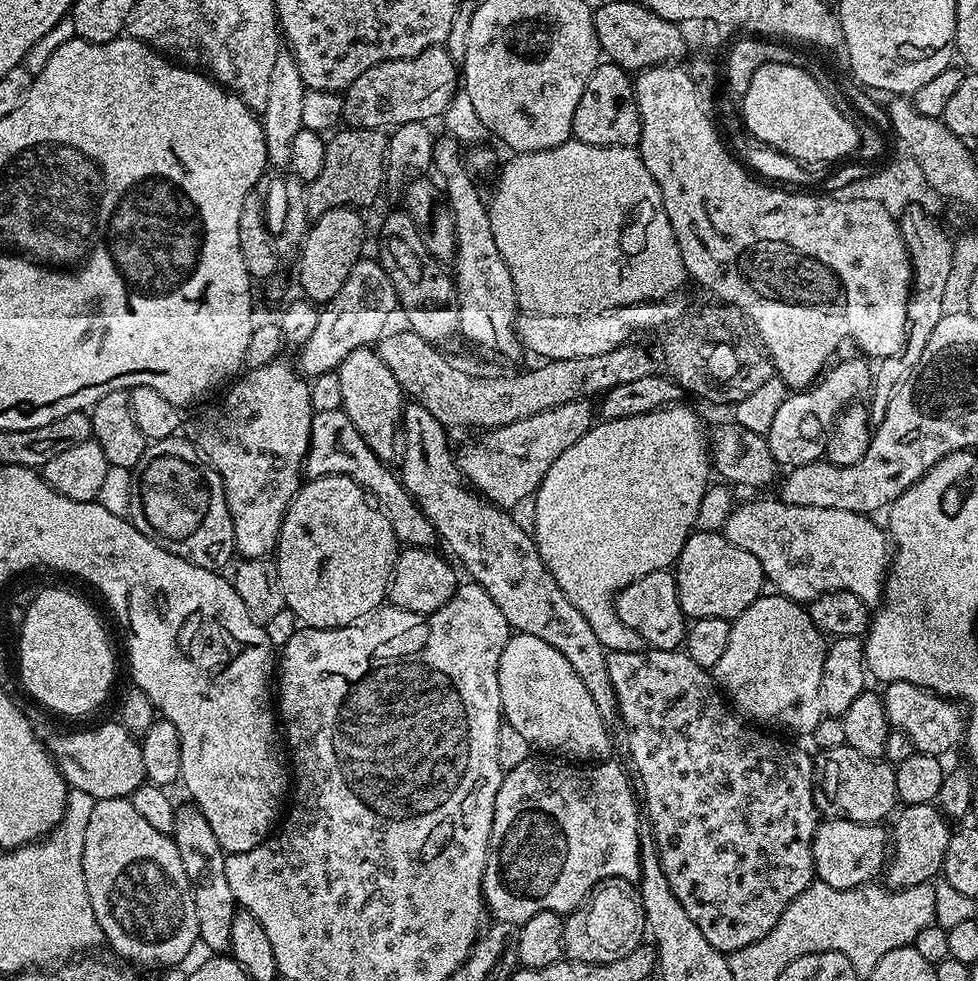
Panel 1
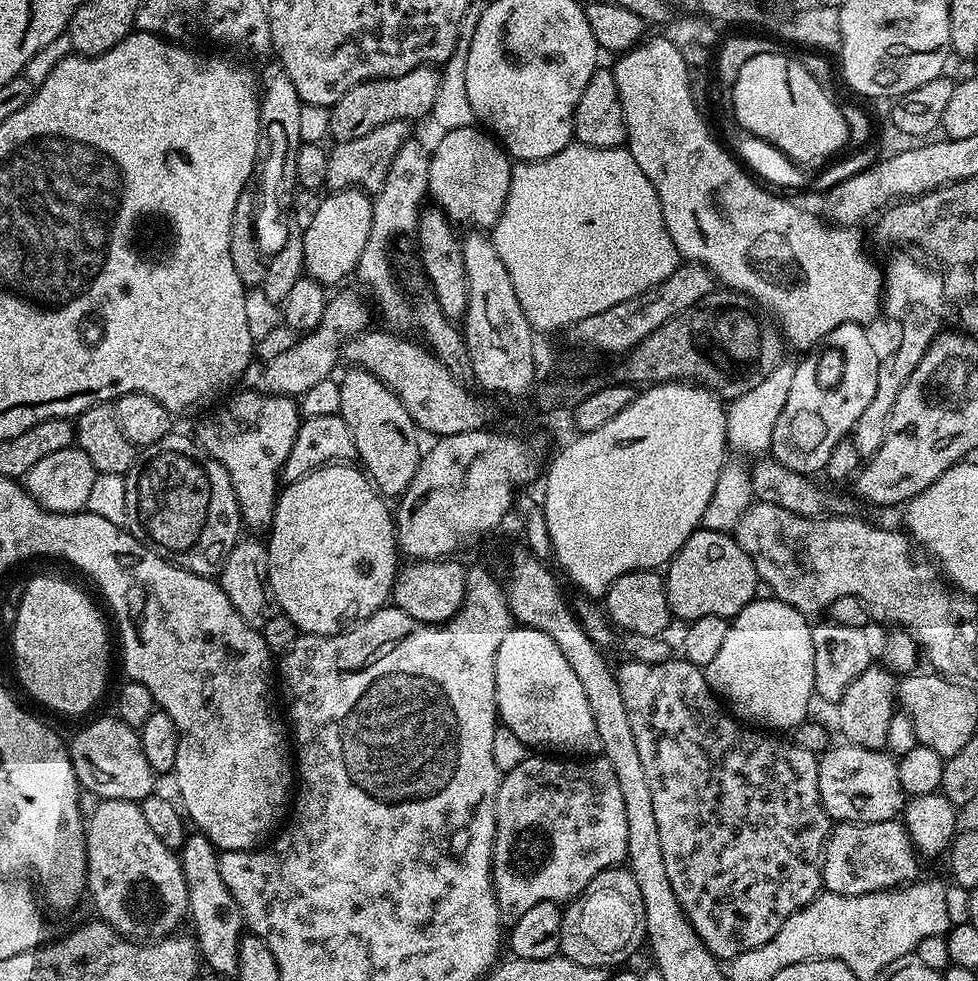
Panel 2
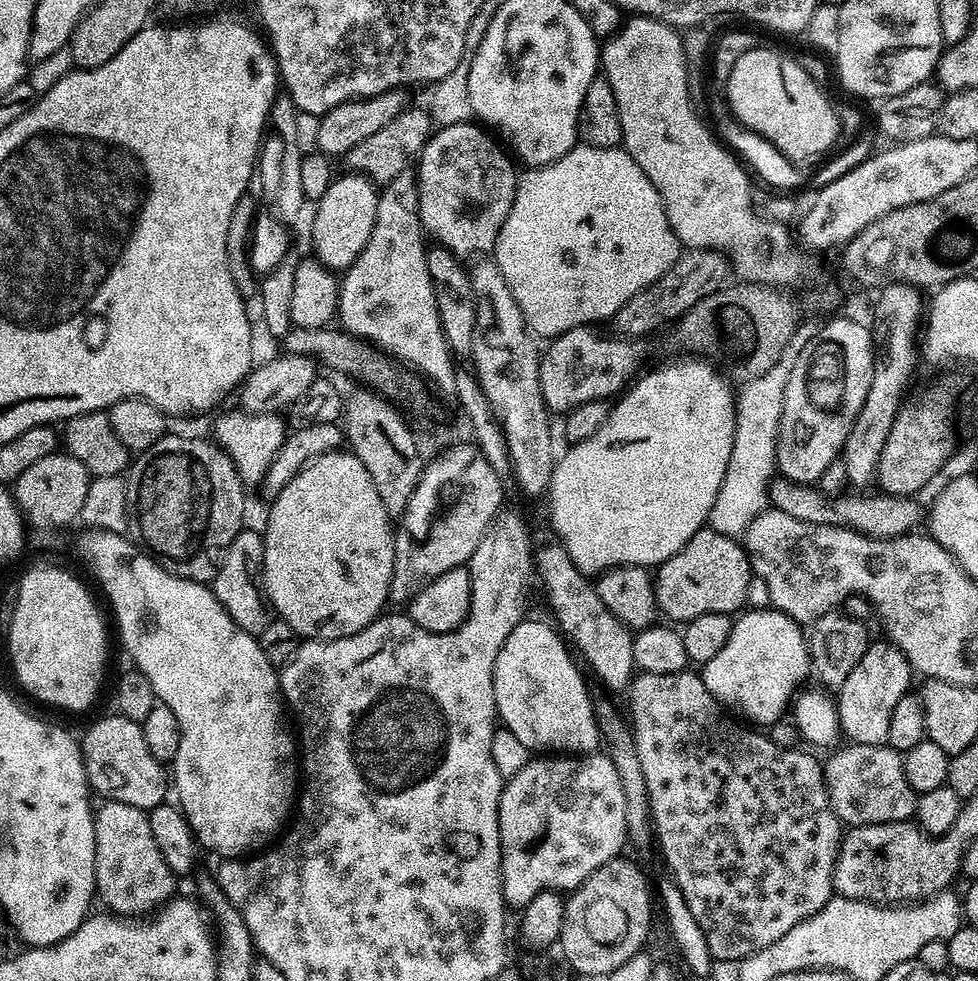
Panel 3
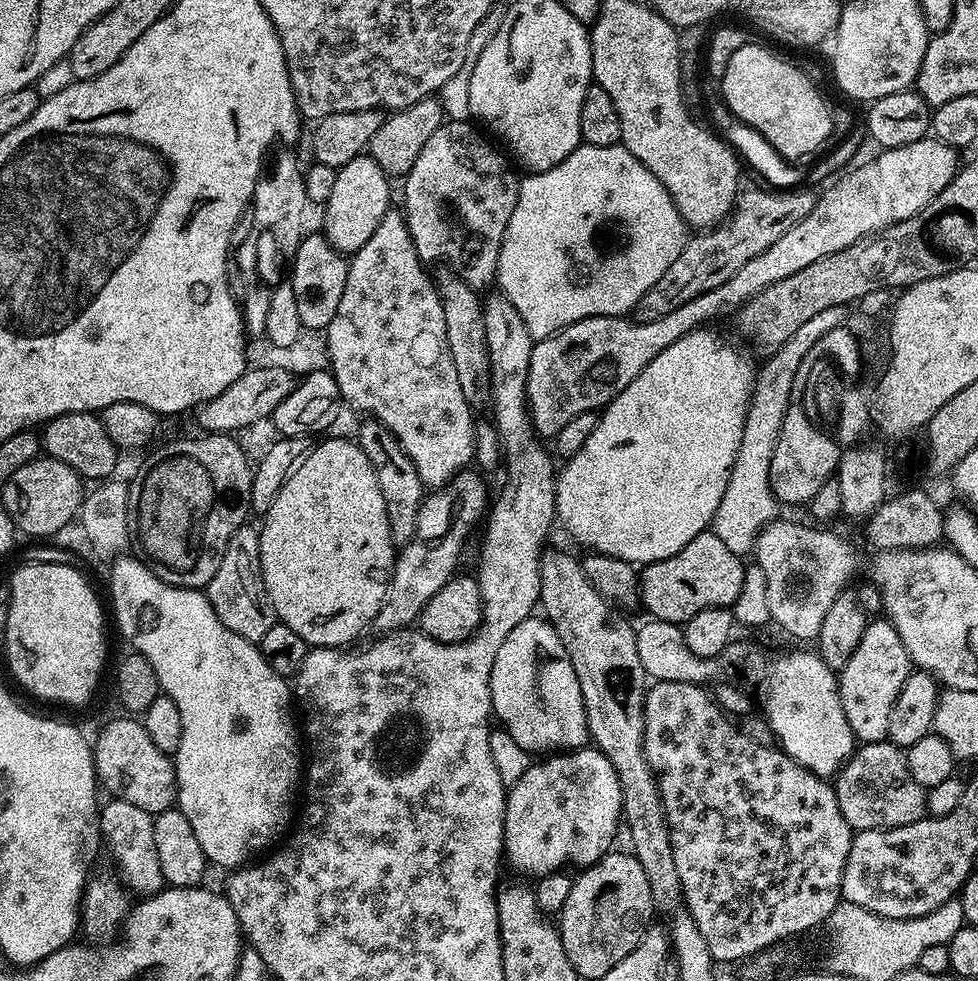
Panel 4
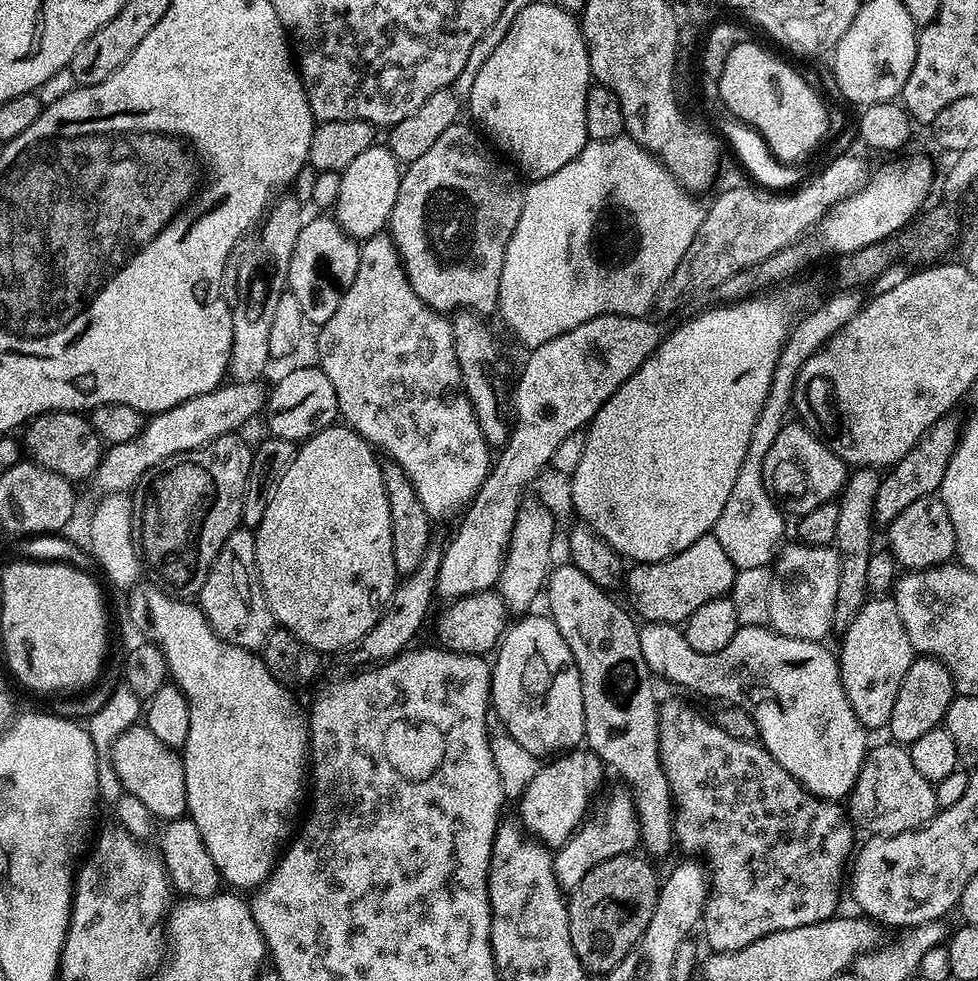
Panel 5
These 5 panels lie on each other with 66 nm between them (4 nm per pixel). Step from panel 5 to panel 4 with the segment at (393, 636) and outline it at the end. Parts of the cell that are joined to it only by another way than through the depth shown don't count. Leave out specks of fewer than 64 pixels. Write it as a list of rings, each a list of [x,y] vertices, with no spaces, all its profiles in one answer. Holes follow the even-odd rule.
[[[465,470],[457,474],[449,484],[429,491],[421,502],[416,522],[416,534],[411,541],[399,549],[396,565],[392,568],[392,581],[388,584],[386,598],[372,620],[371,631],[387,634],[408,630],[419,621],[422,606],[446,586],[446,582],[457,575],[456,559],[476,523],[481,523],[490,504],[485,477],[476,470]]]

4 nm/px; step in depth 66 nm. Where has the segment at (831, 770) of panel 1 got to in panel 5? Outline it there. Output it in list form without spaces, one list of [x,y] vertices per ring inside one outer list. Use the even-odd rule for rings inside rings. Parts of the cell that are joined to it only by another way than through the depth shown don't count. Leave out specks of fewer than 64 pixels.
[[[887,742],[869,747],[858,778],[846,797],[846,811],[855,827],[868,836],[893,836],[929,824],[938,811],[933,781],[922,778],[905,745]]]

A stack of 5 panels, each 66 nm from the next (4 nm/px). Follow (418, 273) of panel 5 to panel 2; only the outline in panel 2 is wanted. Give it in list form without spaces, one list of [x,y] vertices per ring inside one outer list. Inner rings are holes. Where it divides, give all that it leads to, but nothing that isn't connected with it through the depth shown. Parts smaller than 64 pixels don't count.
[[[471,126],[445,131],[431,149],[428,196],[453,225],[472,224],[476,230],[491,230],[506,206],[513,161],[487,131]]]

